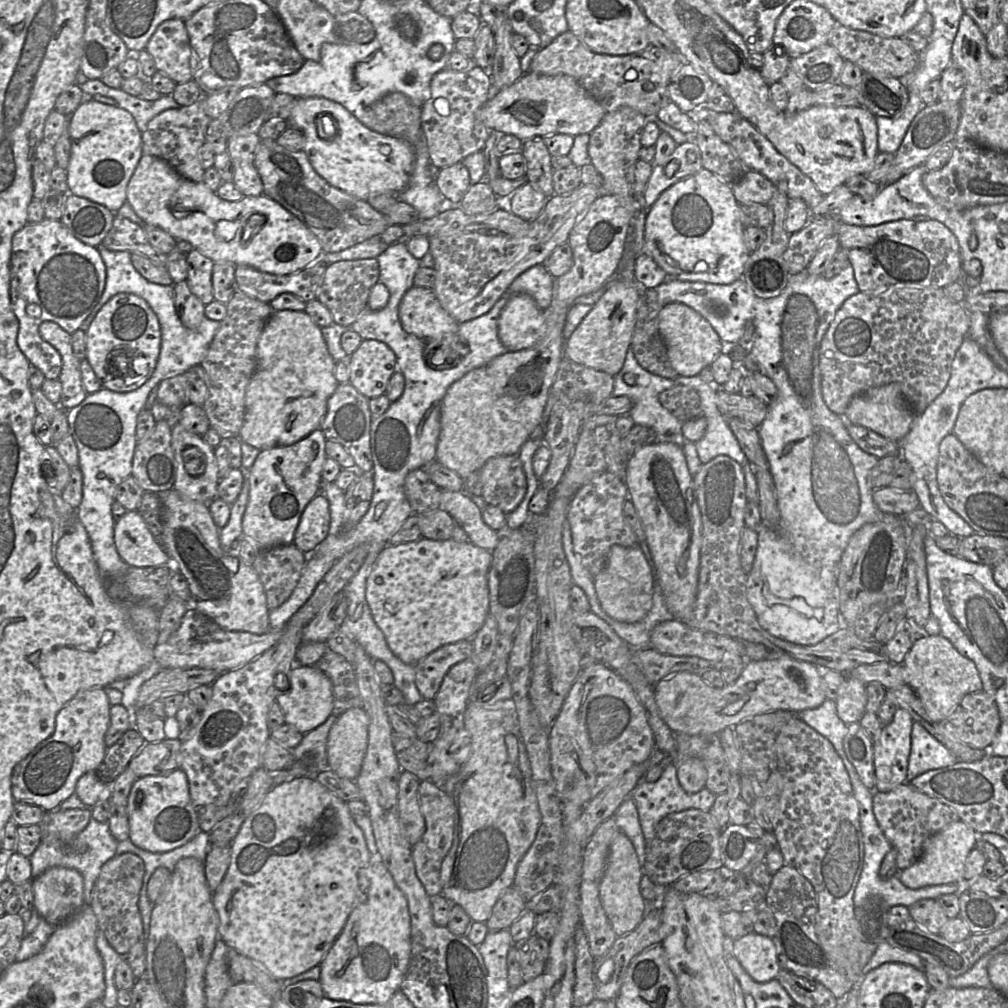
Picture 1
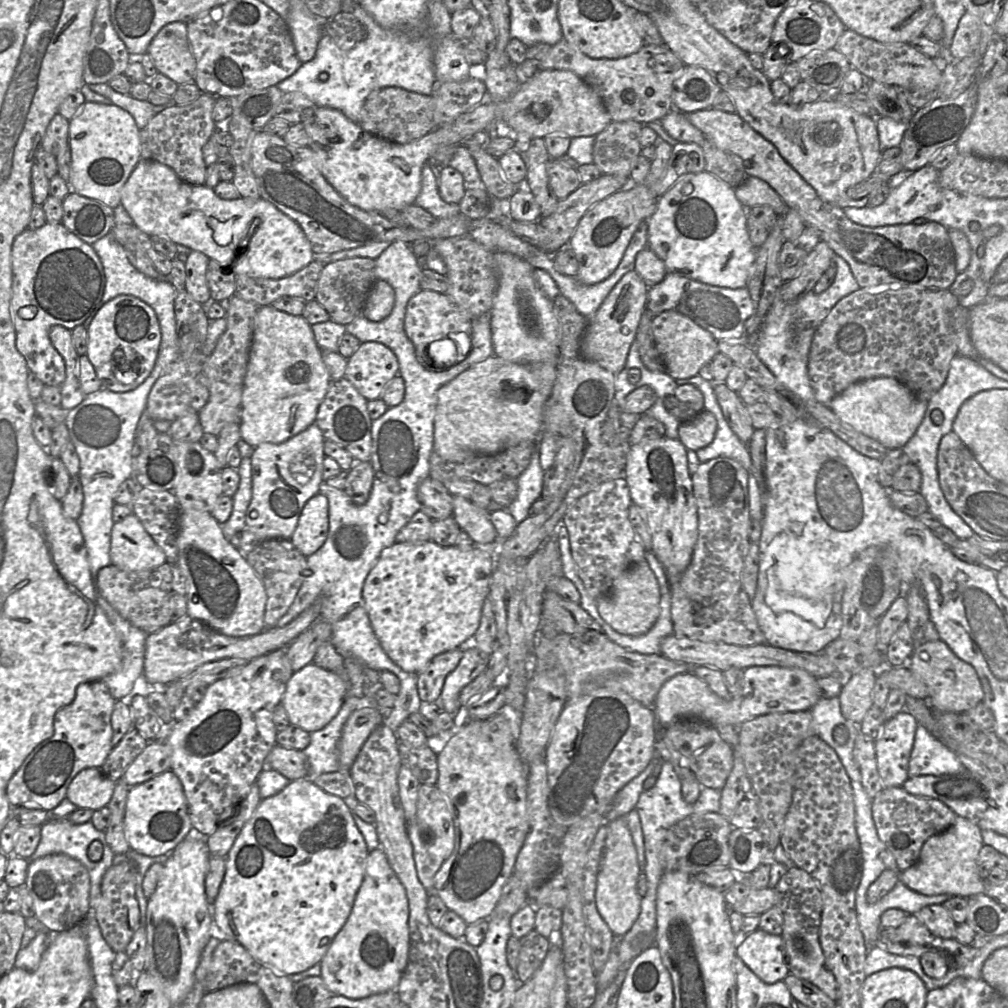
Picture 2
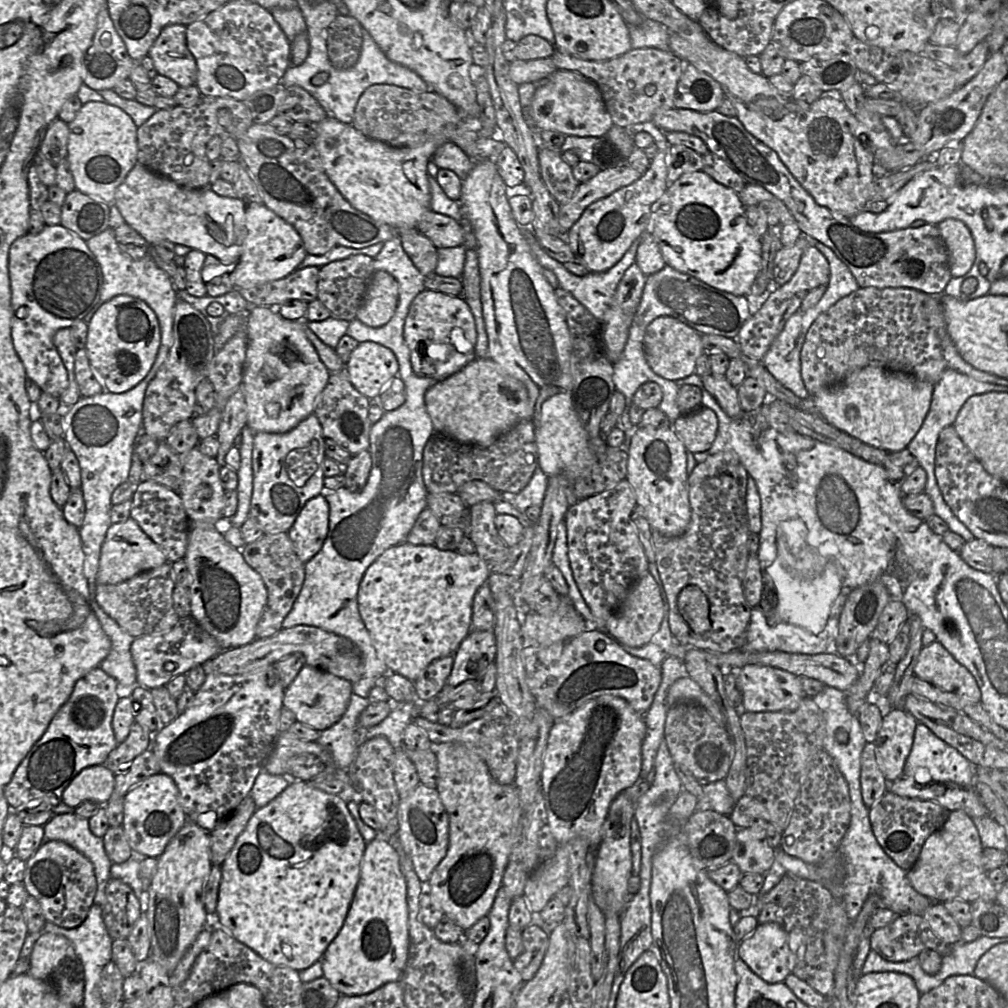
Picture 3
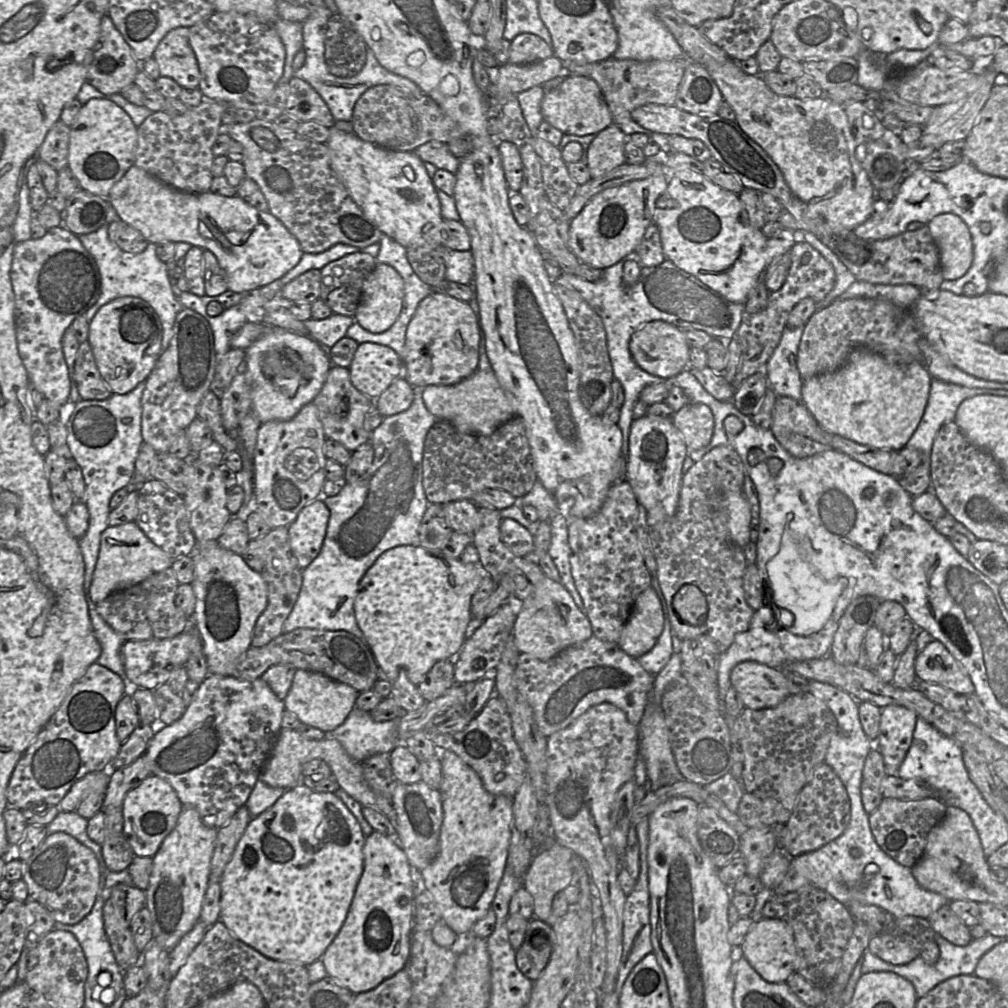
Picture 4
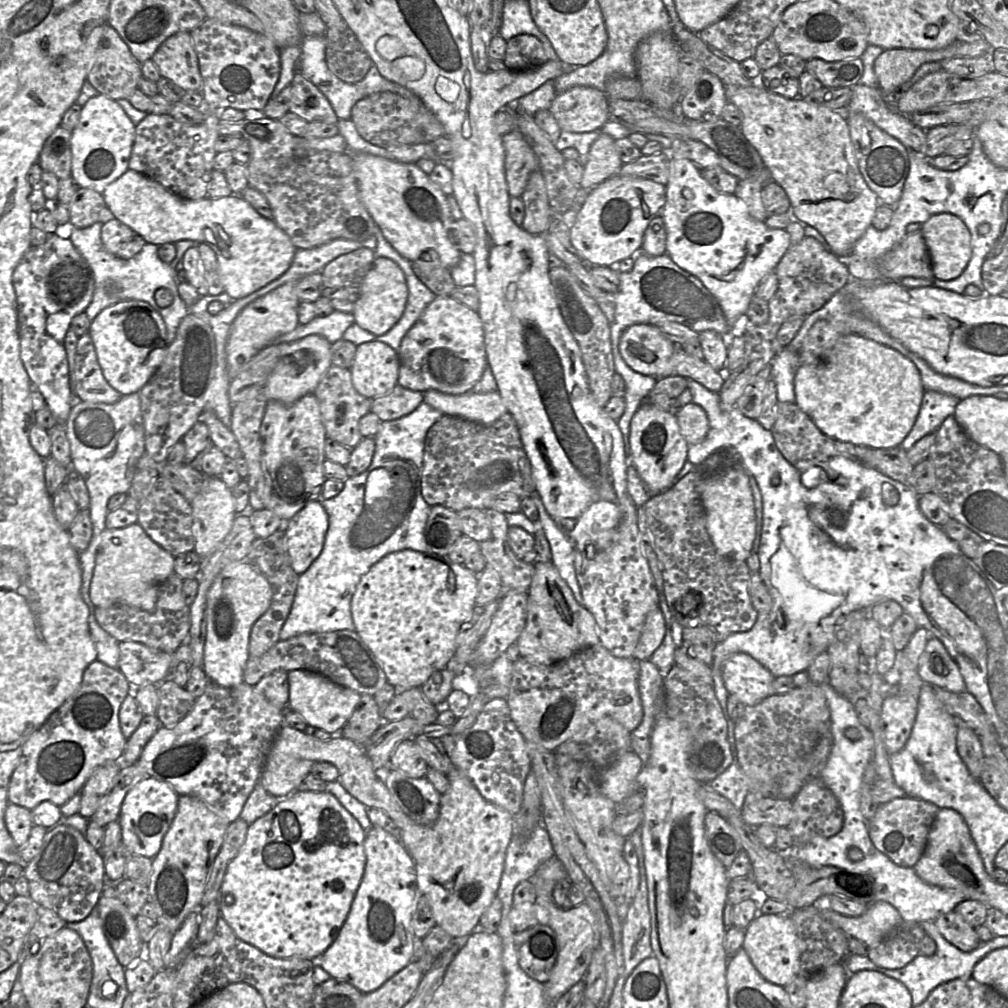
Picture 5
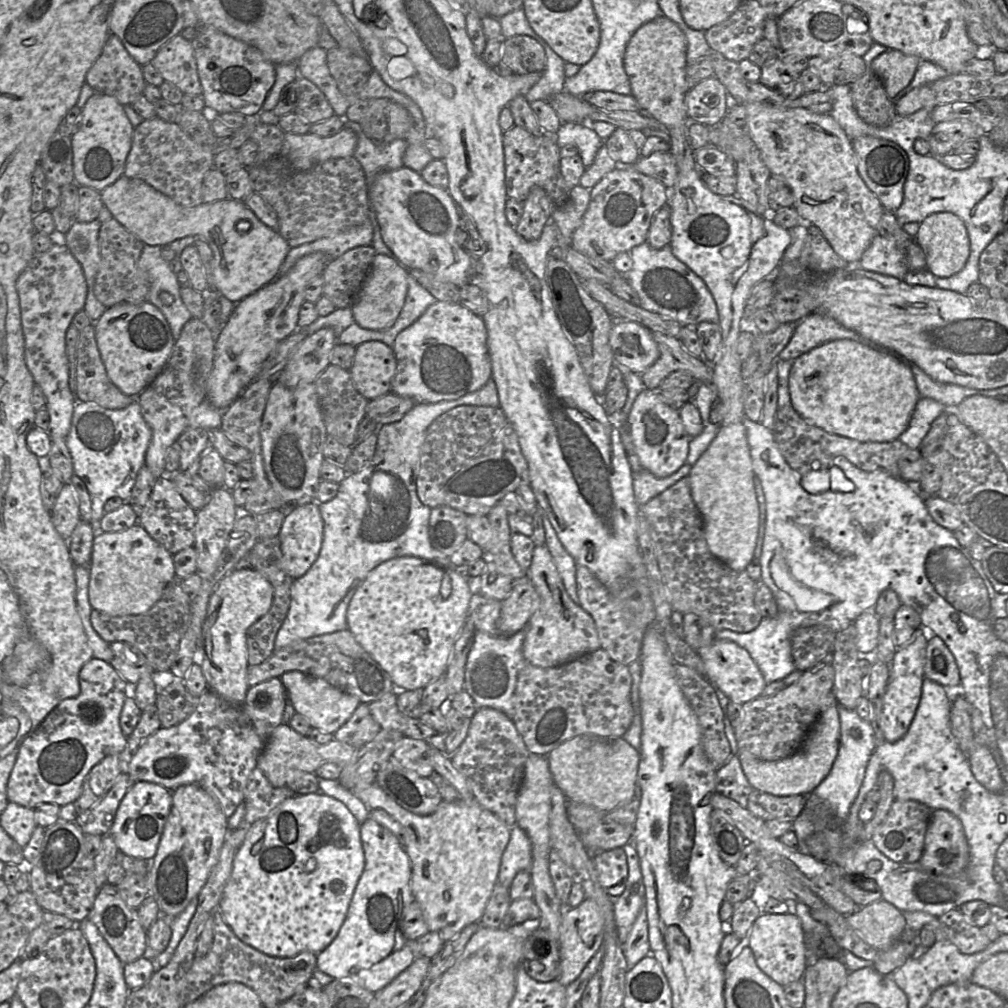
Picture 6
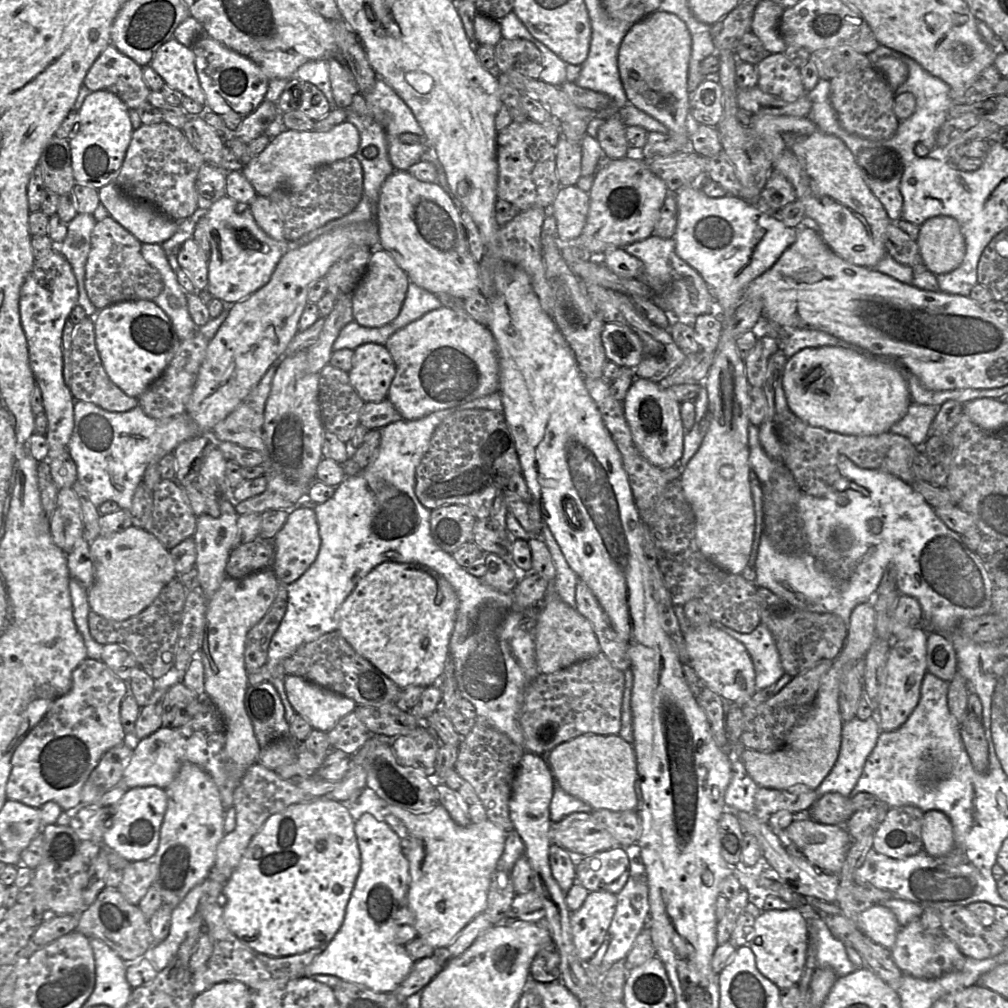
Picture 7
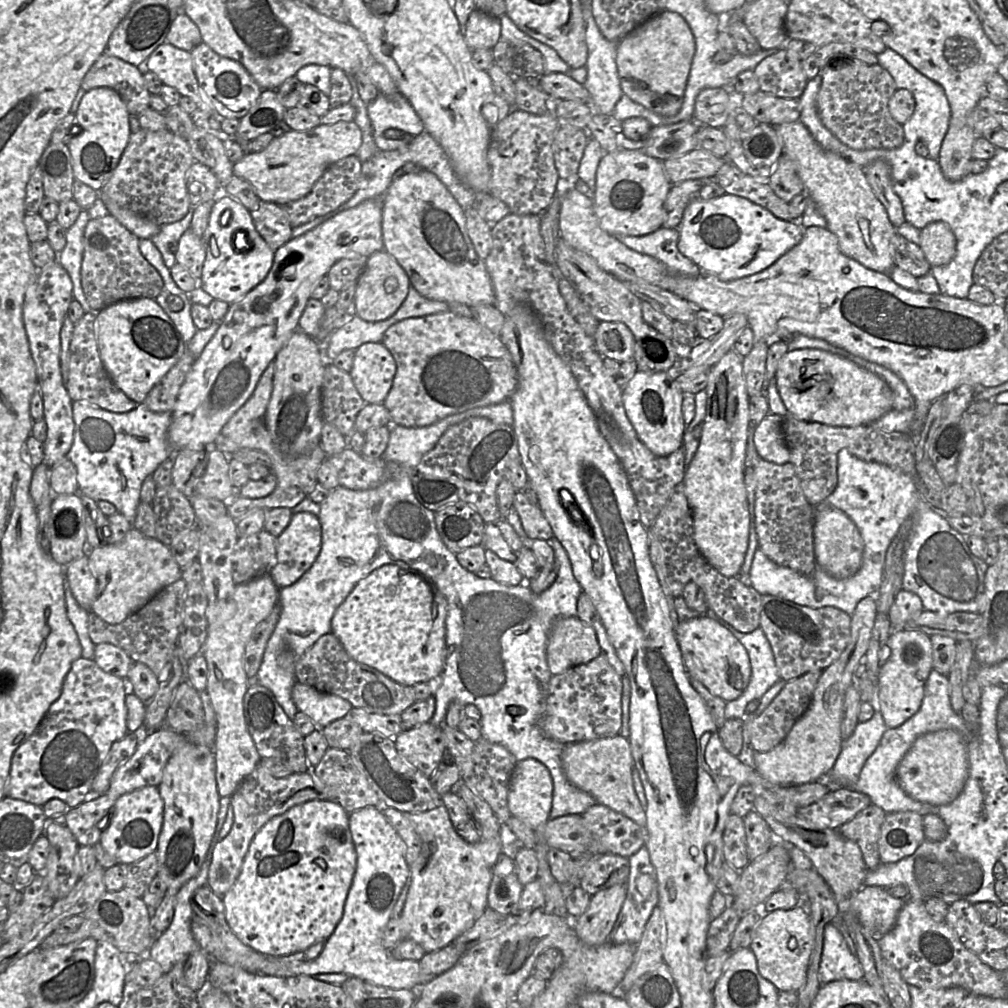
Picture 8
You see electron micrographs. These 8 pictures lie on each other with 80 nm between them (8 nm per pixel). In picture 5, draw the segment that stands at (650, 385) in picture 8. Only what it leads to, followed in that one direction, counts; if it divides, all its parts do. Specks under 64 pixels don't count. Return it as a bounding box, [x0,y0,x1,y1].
[630,404,689,496]

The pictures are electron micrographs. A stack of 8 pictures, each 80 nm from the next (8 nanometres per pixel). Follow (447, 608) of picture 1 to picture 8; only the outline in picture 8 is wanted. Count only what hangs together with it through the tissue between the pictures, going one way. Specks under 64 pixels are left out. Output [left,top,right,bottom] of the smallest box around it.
[331,564,447,686]

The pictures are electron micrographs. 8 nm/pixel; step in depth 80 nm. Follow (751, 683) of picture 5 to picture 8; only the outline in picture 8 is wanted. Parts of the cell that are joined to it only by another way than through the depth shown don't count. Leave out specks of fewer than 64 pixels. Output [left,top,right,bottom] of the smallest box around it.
[675,615,751,702]

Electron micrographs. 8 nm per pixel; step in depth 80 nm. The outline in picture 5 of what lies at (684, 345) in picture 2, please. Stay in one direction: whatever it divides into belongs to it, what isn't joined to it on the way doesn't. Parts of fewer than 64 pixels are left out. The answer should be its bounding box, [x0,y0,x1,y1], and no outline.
[619,324,675,379]

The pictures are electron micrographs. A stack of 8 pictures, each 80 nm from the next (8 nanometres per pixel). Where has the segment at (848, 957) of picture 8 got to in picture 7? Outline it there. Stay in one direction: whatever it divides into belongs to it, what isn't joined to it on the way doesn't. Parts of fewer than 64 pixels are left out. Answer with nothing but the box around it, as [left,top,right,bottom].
[793,903,857,977]

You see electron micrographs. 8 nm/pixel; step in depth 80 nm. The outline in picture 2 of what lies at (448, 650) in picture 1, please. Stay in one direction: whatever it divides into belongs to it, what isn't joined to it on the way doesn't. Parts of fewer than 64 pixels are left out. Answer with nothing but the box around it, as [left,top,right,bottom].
[417,648,463,702]

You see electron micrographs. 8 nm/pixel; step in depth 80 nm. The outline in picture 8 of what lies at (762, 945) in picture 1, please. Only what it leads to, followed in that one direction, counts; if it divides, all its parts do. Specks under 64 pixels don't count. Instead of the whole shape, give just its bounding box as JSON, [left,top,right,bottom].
[750,905,815,992]

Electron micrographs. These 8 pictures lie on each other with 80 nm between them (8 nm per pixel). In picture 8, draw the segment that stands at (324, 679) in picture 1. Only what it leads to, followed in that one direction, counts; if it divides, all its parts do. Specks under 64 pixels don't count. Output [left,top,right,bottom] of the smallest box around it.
[292,681,353,728]

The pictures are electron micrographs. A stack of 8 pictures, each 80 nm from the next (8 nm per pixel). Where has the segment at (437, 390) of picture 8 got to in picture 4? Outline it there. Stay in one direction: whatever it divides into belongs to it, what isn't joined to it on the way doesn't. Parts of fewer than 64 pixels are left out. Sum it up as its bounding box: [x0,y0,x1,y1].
[401,290,480,387]

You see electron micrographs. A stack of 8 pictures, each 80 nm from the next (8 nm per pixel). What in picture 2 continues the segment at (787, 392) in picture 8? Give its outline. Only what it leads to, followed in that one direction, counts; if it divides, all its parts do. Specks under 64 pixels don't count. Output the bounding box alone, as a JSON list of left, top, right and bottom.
[828,377,928,450]

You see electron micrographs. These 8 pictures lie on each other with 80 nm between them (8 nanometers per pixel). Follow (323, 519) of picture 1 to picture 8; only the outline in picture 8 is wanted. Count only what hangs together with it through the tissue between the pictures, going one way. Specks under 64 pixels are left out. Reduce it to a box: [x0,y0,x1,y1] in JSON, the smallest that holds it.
[270,512,321,588]

